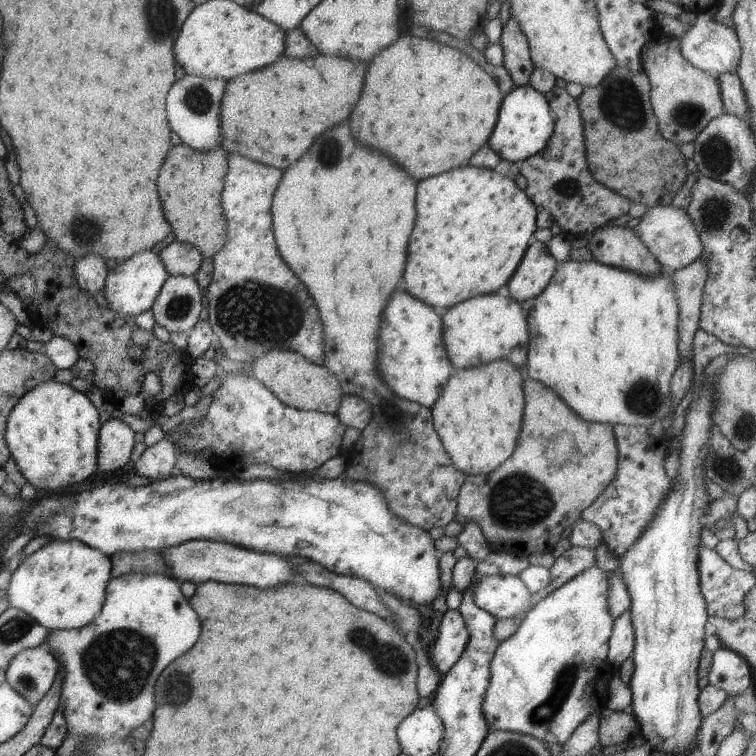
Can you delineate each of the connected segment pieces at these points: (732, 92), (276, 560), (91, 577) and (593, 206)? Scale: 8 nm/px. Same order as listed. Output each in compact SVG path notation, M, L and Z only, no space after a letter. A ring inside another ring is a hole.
M735 71L721 73L716 75L716 79L720 86L720 97L722 98L724 112L740 118L745 124L749 125L746 96L738 74Z
M207 539L188 540L157 552L160 552L168 572L174 579L177 579L179 583L193 582L196 585L212 580L218 583L237 582L237 584L267 588L279 582L289 582L293 576L291 568L295 561L271 553L260 553L251 549L243 549L238 545Z
M51 539L23 557L10 575L6 597L8 607L26 612L49 629L76 629L91 622L104 603L105 585L111 576L110 558L96 548L75 539Z
M553 85L545 94L550 111L554 116L554 129L547 140L547 144L542 148L541 152L531 155L526 159L517 163L518 173L525 177L527 186L524 191L531 199L538 211L541 209L547 210L553 222L563 232L571 232L577 237L588 236L594 230L602 227L615 220L617 217L625 214L629 210L630 200L619 196L616 192L609 190L602 184L599 184L590 173L586 163L584 140L583 140L583 125L580 117L580 110L576 99L571 97L564 88Z

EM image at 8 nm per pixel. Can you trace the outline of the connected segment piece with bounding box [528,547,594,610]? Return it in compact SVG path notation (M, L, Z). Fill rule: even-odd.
M570 547L554 560L549 571L549 582L546 587L530 594L529 610L550 592L559 588L564 582L585 570L594 563L594 552L587 547Z

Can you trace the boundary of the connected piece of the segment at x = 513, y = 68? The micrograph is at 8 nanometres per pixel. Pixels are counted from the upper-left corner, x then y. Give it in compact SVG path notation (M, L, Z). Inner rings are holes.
M513 17L502 26L500 38L504 57L502 66L508 72L514 87L528 84L531 71L534 69L526 36L521 32L520 26Z

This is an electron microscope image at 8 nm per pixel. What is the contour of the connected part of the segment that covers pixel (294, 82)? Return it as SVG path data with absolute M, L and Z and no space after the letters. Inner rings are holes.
M317 54L313 58L295 60L279 56L265 68L229 80L225 84L225 92L221 98L219 130L220 139L223 136L223 148L227 154L239 152L241 156L257 160L259 164L285 170L311 146L317 134L321 134L329 126L335 126L337 122L343 122L349 116L351 108L359 98L365 68L367 62L347 57Z

